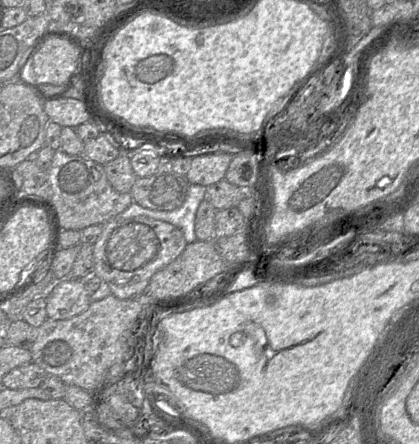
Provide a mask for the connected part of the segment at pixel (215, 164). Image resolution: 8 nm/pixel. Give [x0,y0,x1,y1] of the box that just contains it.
[185,153,233,187]

